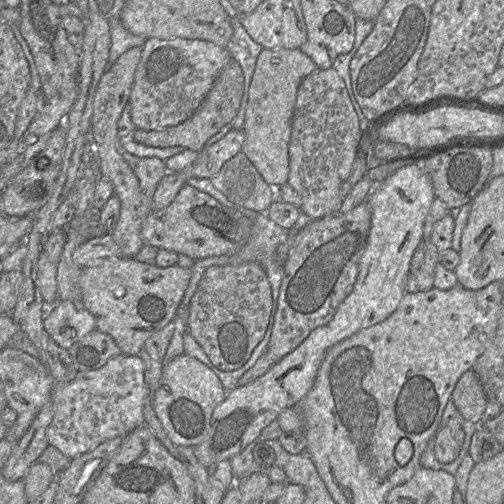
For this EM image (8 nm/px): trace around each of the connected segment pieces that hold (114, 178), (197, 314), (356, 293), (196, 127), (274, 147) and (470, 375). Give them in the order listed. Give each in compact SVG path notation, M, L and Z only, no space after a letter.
M133 47L123 53L115 63L109 65L102 75L93 99L91 134L100 165L100 176L111 182L114 194L121 206L112 237L123 257L134 258L144 245L141 227L152 211L153 195L161 179L168 173L164 160L157 157L138 157L128 153L120 144L117 122L128 103L134 75L141 59L142 47Z
M259 263L210 266L203 273L191 298L187 331L221 371L242 367L263 339L271 313L272 292Z
M420 164L407 165L375 185L367 198L371 209L371 226L367 245L359 260L358 275L351 293L341 302L333 318L327 324L312 330L296 349L272 365L264 375L249 384L227 391L226 398L212 413L206 438L193 447L196 458L204 467L208 468L223 460L230 460L254 441L262 429L275 420L284 409L292 408L301 401L312 388L325 354L333 345L361 329L384 321L396 310L406 292L410 262L414 251L423 239L424 221L434 199L432 182Z
M231 59L222 69L211 89L191 117L182 123L162 129L135 129L133 138L136 142L146 146L166 148L183 146L186 149L199 152L206 141L216 134L223 126L230 123L237 115L243 96L244 75L238 62Z
M263 48L258 55L248 90L243 125L245 140L242 151L265 182L272 187L279 187L287 182L288 144L291 137L297 90L302 79L317 69L313 60L299 48Z
M474 370L466 371L456 383L451 400L467 421L480 424L487 406L487 396Z

